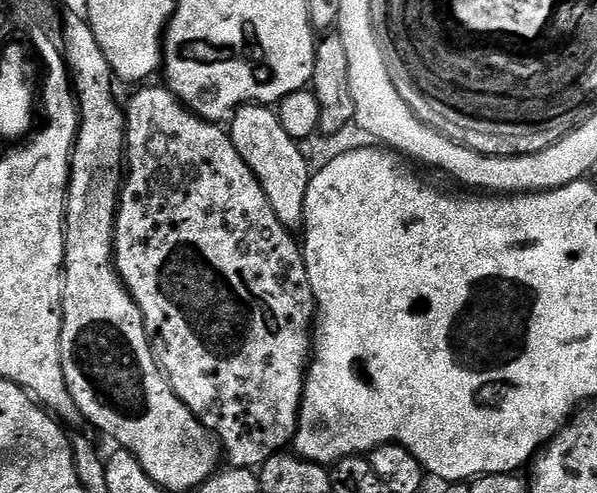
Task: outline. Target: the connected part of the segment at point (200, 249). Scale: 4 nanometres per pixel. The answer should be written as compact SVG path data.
M144 85L128 102L125 102L125 117L127 119L127 129L125 131L125 177L121 182L119 191L119 208L115 212L115 229L113 231L113 261L115 270L119 273L119 279L122 280L124 286L127 287L131 294L132 300L141 316L143 317L143 327L147 330L147 338L151 342L151 353L155 355L159 368L167 378L167 383L173 388L173 392L180 400L187 405L189 412L193 412L193 416L206 430L211 431L212 435L221 443L222 453L225 455L232 467L235 468L258 468L262 466L265 460L269 460L269 456L280 453L284 448L292 445L295 430L299 426L299 405L303 402L303 384L307 367L309 365L309 355L313 350L313 319L316 317L315 297L313 296L313 288L309 284L309 276L305 268L305 260L300 243L297 241L296 235L290 230L286 230L281 224L281 220L277 220L277 215L273 212L273 207L269 205L269 199L265 196L265 188L261 188L261 184L257 180L257 176L253 176L253 172L249 168L249 164L245 164L245 160L241 160L241 152L237 152L237 148L233 148L233 140L230 133L222 125L207 122L203 118L192 114L183 101L166 85L151 86Z

